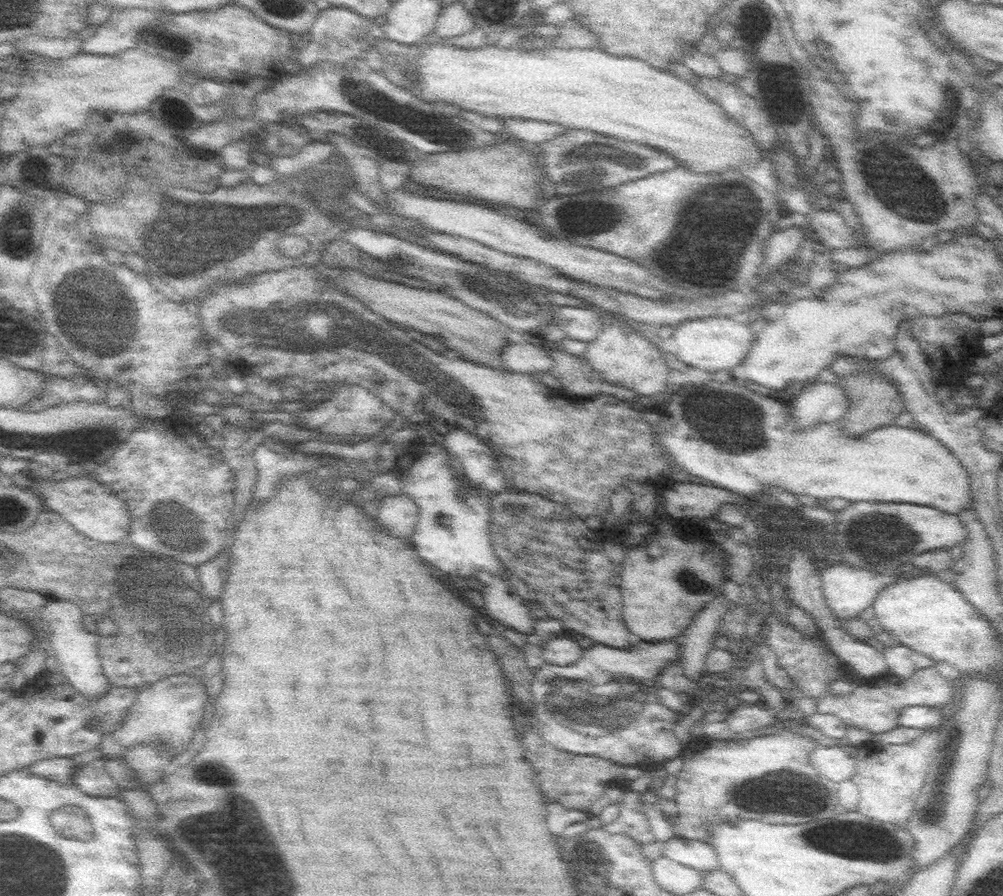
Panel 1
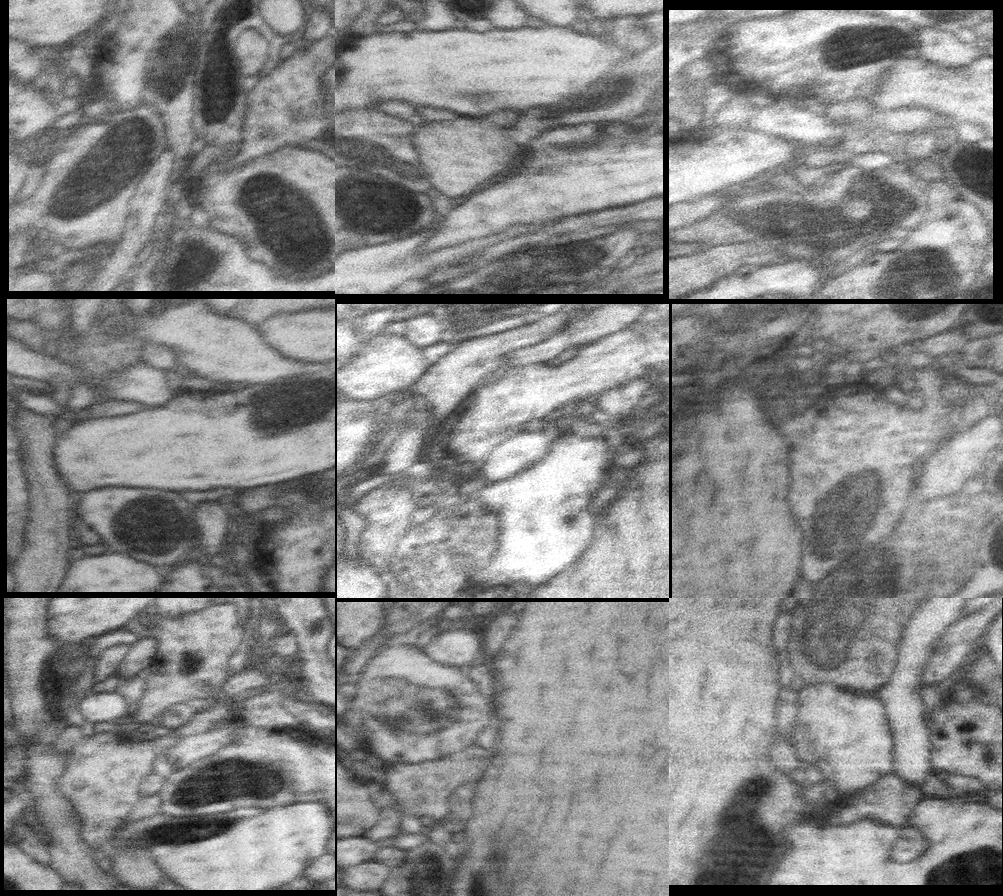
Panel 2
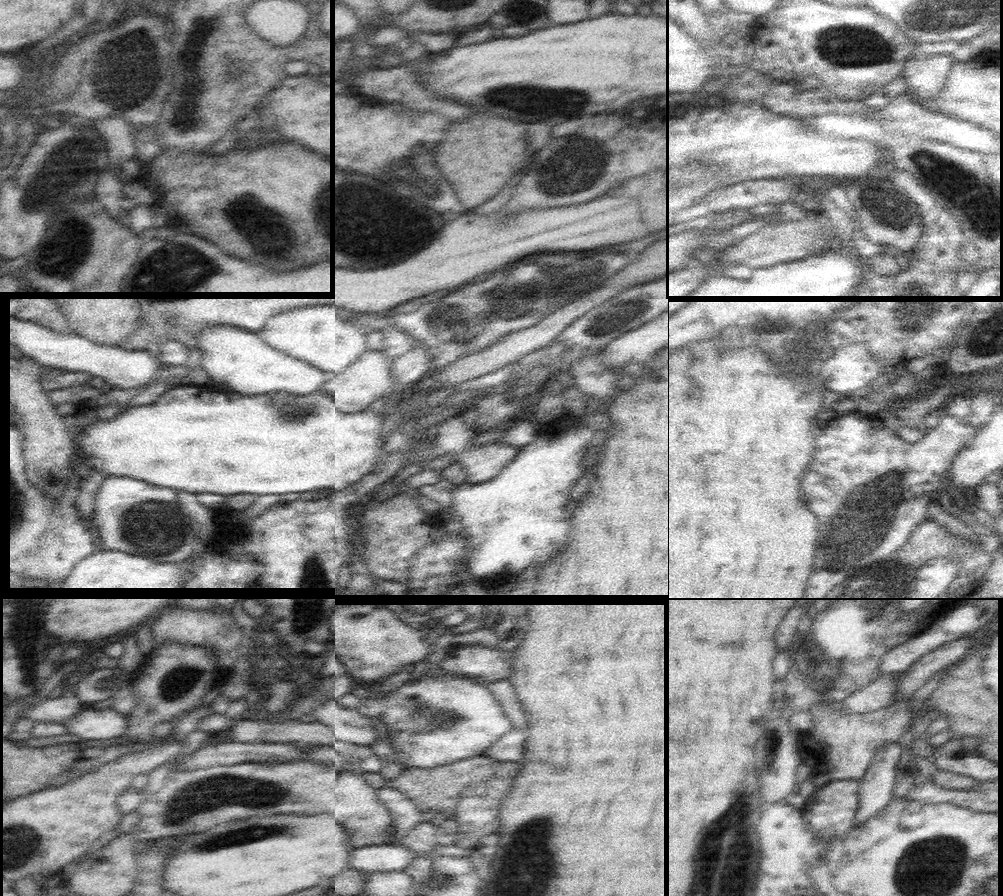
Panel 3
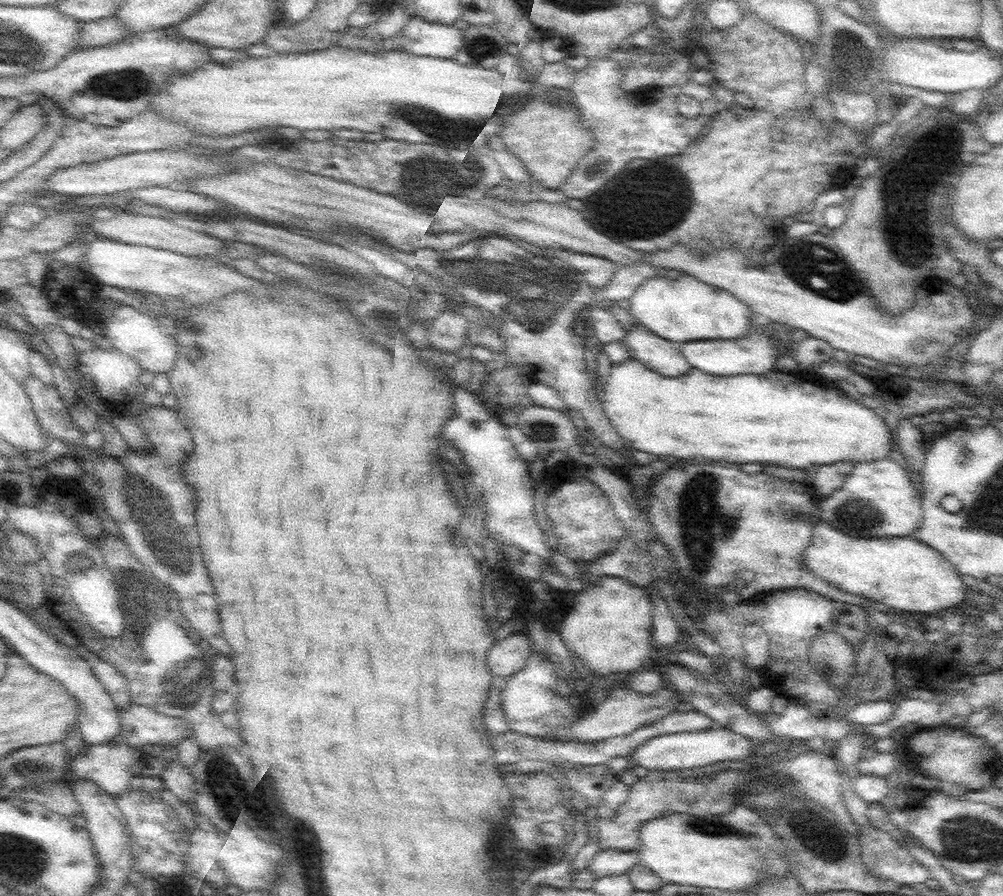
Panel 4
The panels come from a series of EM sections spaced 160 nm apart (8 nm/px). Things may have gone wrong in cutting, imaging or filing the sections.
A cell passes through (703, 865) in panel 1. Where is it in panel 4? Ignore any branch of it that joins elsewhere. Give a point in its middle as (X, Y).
(608, 863)

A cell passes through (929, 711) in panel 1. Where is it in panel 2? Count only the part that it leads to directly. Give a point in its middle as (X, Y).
(96, 707)

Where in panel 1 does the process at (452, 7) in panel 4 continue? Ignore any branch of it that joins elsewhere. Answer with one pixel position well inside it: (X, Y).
(413, 19)

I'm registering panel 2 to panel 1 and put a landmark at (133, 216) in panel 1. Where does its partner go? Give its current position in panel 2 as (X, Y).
(883, 205)

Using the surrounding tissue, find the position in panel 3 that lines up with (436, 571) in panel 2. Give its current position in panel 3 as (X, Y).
(440, 577)

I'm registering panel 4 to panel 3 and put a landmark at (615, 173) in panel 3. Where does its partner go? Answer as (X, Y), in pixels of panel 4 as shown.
(397, 192)

